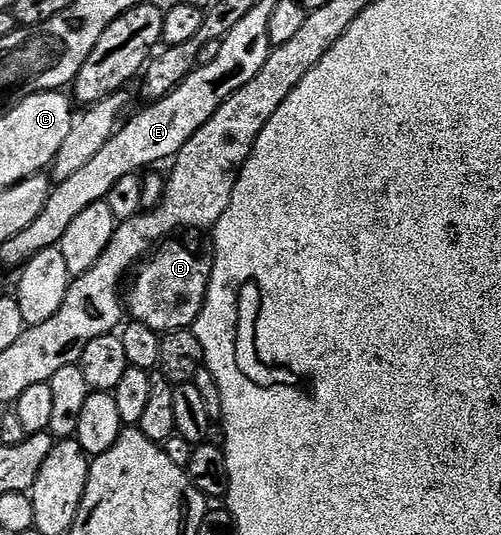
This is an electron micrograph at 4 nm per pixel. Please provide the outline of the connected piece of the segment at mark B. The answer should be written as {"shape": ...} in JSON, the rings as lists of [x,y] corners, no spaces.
{"shape":[[[173,238],[162,243],[136,269],[129,296],[127,288],[127,308],[133,311],[132,319],[162,334],[192,329],[205,305],[213,273],[213,252],[206,245],[205,249],[201,244],[180,244],[179,241]]]}

